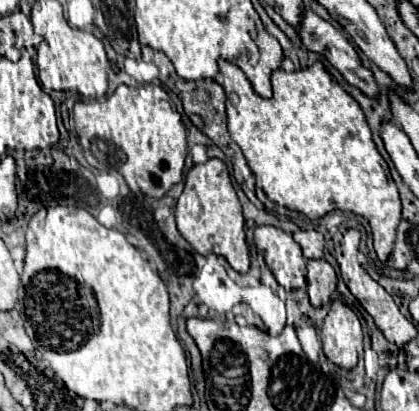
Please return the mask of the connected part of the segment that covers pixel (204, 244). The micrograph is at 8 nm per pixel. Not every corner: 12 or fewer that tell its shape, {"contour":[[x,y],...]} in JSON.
{"contour":[[219,158],[197,164],[175,206],[203,256],[249,270],[241,204]]}

